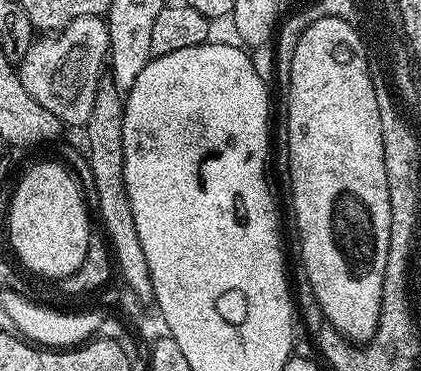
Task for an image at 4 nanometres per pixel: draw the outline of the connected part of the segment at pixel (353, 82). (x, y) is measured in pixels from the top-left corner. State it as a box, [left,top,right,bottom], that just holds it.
[287,17,389,343]

